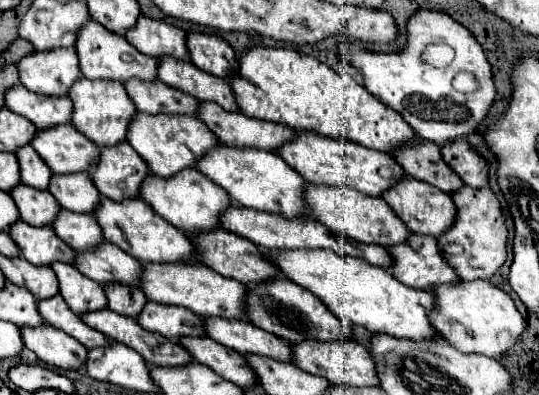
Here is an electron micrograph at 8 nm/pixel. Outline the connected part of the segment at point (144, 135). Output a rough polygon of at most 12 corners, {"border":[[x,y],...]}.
{"border":[[136,113],[128,143],[152,175],[194,167],[218,145],[188,115]]}

